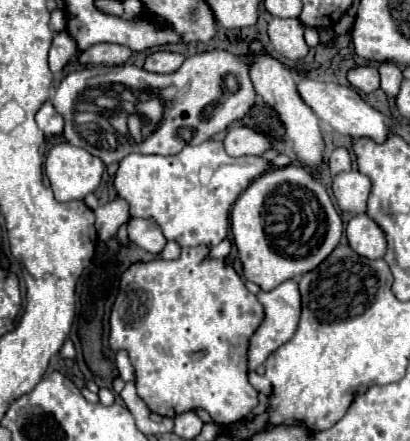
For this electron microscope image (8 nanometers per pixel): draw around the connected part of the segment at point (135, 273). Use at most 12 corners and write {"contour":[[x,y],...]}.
{"contour":[[207,247],[135,263],[111,311],[153,413],[259,403],[261,303]]}

